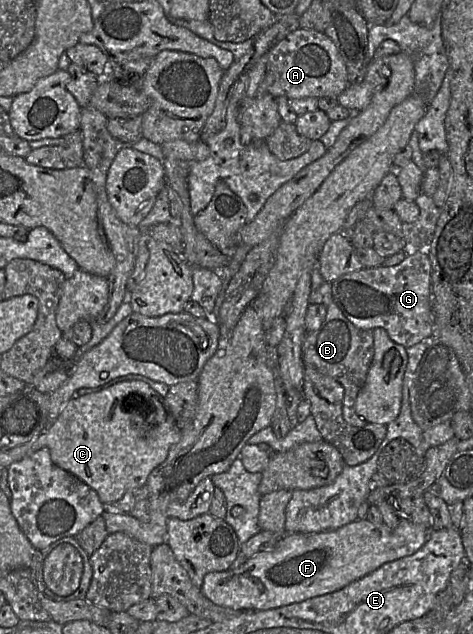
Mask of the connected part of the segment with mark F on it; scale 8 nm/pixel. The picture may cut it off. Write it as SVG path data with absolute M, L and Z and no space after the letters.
M358 519L331 532L287 533L271 551L257 553L243 565L205 575L202 594L218 606L237 611L270 610L335 592L378 569L382 565L410 556L429 539L432 527L401 519L394 529Z

